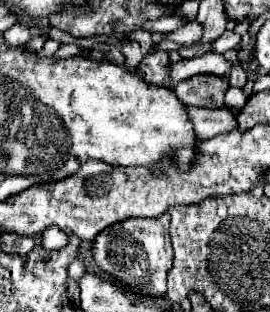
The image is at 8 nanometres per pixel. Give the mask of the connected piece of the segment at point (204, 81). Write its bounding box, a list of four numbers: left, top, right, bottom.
[175,76,229,108]

